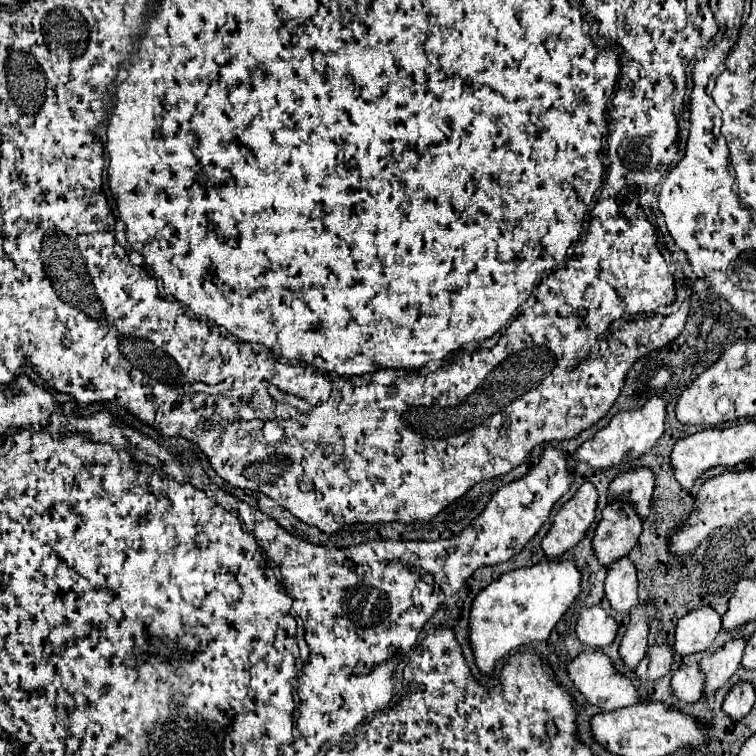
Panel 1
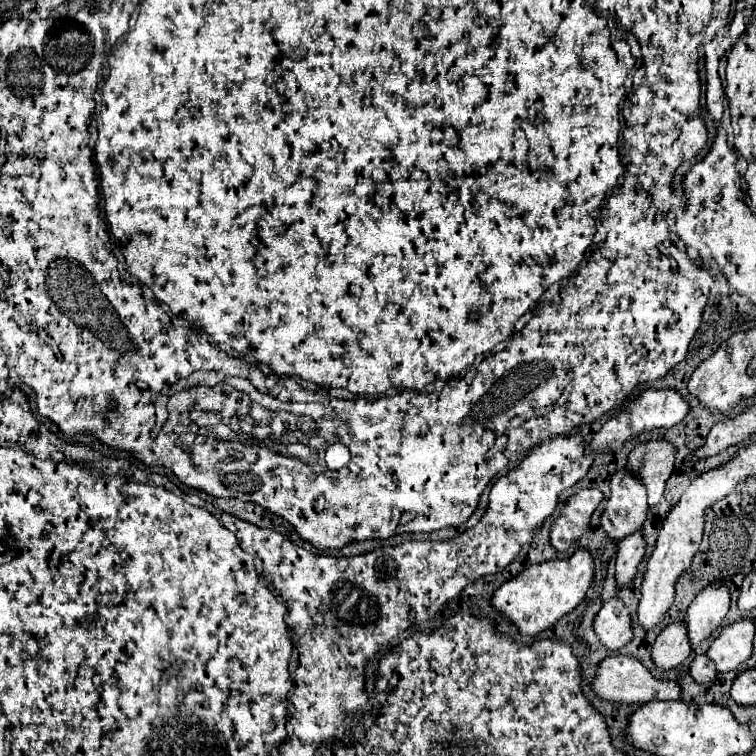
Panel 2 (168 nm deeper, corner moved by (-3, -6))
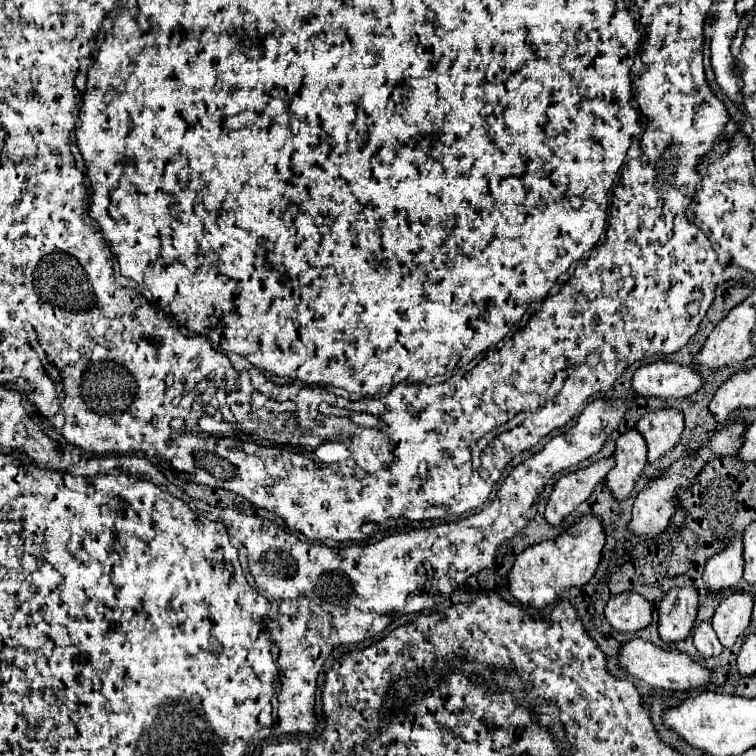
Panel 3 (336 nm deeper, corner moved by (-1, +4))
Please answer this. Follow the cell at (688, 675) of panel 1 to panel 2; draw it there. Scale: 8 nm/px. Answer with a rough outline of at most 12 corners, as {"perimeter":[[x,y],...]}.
{"perimeter":[[697,654],[689,674],[699,684],[711,684],[717,676],[707,654]]}

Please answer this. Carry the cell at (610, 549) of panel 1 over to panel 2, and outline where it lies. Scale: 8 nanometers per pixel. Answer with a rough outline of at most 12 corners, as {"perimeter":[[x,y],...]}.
{"perimeter":[[629,470],[615,472],[601,512],[619,542],[643,528],[647,490]]}

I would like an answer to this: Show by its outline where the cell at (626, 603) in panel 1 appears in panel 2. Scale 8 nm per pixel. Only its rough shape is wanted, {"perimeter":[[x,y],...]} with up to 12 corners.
{"perimeter":[[643,530],[617,546],[617,586],[637,574],[647,544]]}

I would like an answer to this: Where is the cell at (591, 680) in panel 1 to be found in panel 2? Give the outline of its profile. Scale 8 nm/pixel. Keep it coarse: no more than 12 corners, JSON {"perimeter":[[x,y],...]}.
{"perimeter":[[623,654],[599,664],[593,690],[605,700],[681,700],[675,680],[659,680]]}

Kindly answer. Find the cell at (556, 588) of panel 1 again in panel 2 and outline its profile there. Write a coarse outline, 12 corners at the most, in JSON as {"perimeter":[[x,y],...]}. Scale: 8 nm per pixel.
{"perimeter":[[593,554],[533,564],[493,606],[537,636],[579,606]]}

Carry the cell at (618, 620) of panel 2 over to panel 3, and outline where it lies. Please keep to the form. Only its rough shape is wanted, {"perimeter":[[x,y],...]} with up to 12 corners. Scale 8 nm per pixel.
{"perimeter":[[637,592],[605,604],[617,632],[637,632],[651,622],[651,604]]}

